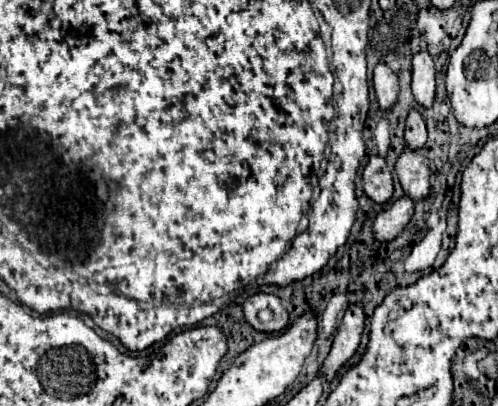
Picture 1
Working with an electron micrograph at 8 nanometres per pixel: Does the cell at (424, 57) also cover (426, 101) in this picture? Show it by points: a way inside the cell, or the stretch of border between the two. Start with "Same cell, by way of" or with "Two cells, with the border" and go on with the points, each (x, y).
Same cell, by way of (423, 79)

